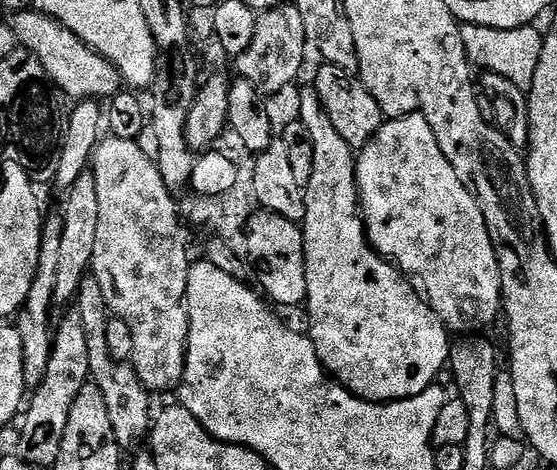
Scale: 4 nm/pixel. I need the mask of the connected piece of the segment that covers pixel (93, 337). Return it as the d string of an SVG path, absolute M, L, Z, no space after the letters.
M86 275L77 291L75 311L79 319L83 319L83 332L87 335L87 351L89 352L89 371L92 384L103 391L103 399L107 402L107 416L111 418L111 431L115 431L115 439L123 451L136 450L141 440L148 438L151 433L151 413L149 417L150 390L139 379L132 364L116 361L107 351L107 323L111 314L107 307L107 299L98 280L92 275Z

